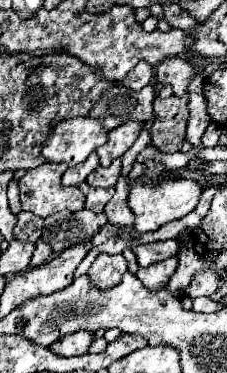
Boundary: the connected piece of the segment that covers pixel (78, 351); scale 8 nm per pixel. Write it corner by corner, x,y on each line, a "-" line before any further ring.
76,331
66,335
64,339
54,341
48,349
60,357
72,357
72,355
84,355
90,341
92,341
92,333
90,331

